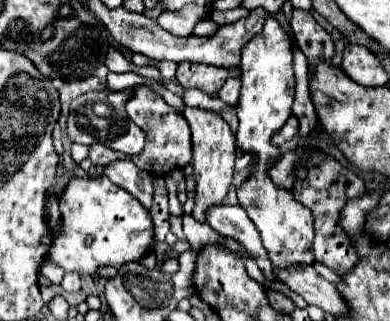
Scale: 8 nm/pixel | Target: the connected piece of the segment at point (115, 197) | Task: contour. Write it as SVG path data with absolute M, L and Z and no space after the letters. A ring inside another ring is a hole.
M106 175L102 177L72 177L68 181L68 185L58 193L60 199L60 215L62 215L62 229L60 231L52 231L52 243L48 249L46 259L60 265L64 271L76 271L80 277L82 275L96 275L100 267L116 267L120 269L124 263L130 261L138 261L150 247L152 243L152 219L150 213L144 211L144 207L132 197L128 195L124 189L116 187ZM92 235L94 241L90 245L86 245L86 237Z

